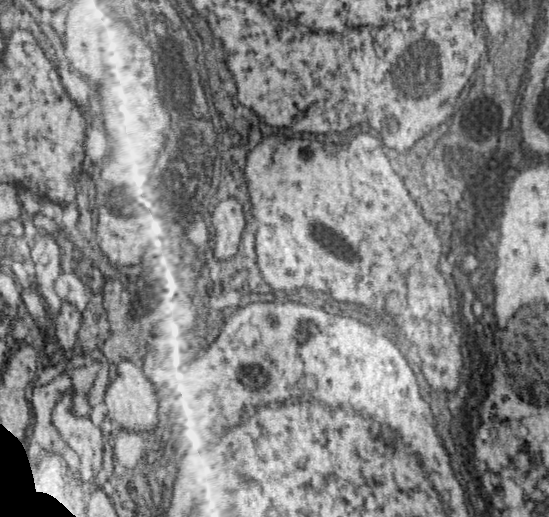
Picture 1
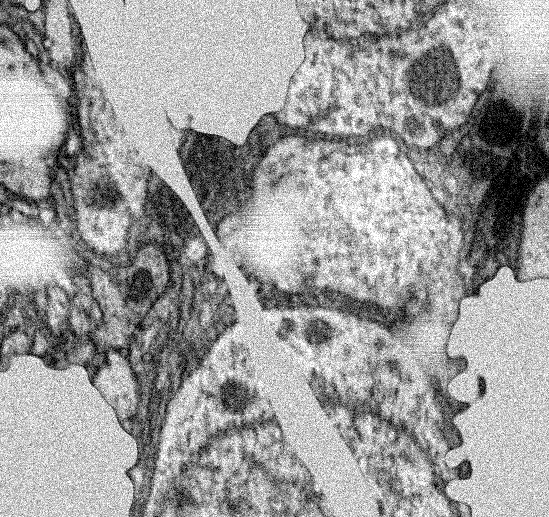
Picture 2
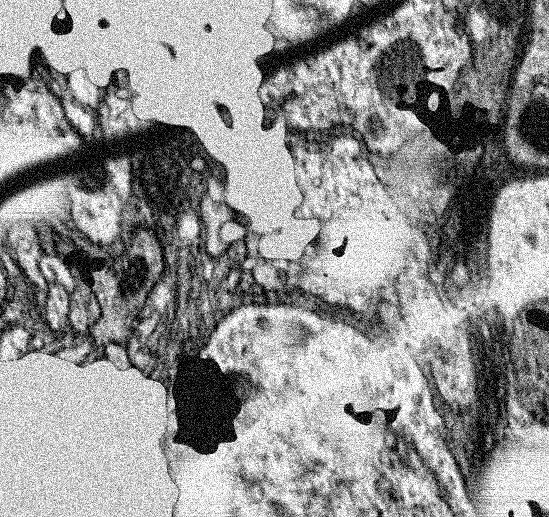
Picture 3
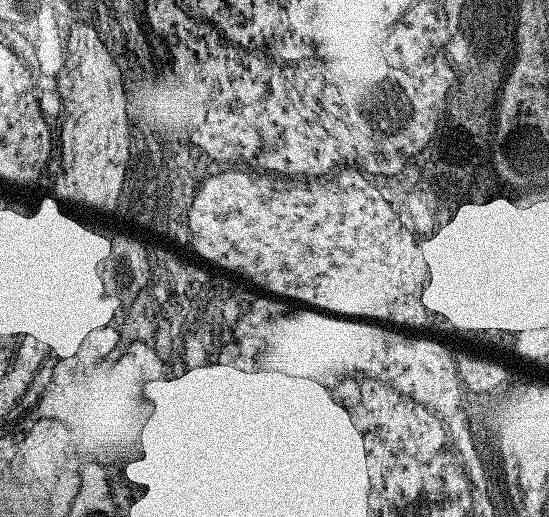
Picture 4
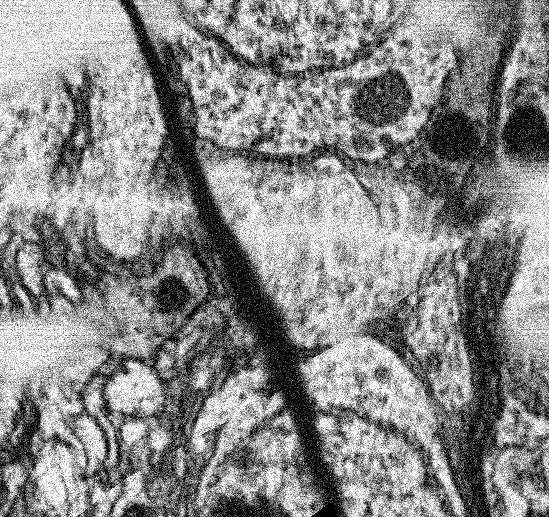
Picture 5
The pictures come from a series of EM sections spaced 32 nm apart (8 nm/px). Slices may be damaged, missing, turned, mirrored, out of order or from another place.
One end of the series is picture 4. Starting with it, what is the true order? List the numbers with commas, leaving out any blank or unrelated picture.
4, 5, 2, 3, 1

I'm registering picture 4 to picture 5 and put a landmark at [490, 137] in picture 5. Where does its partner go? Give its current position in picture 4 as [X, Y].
[491, 146]

